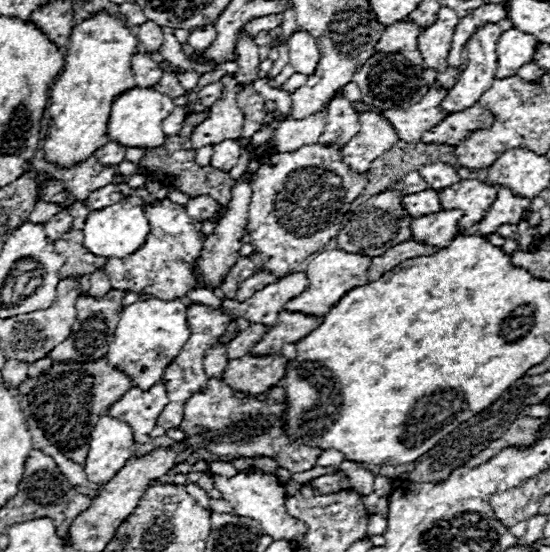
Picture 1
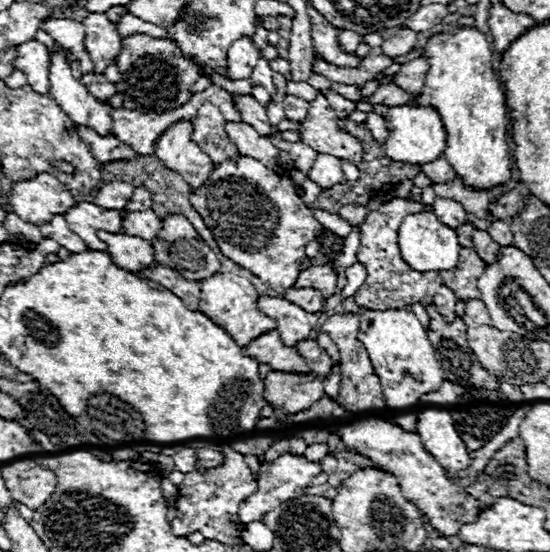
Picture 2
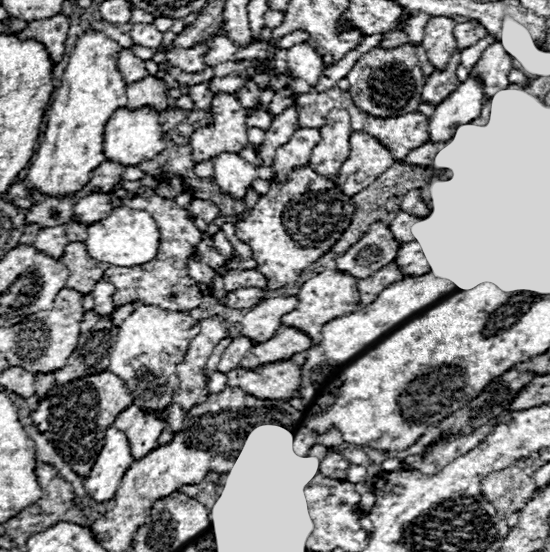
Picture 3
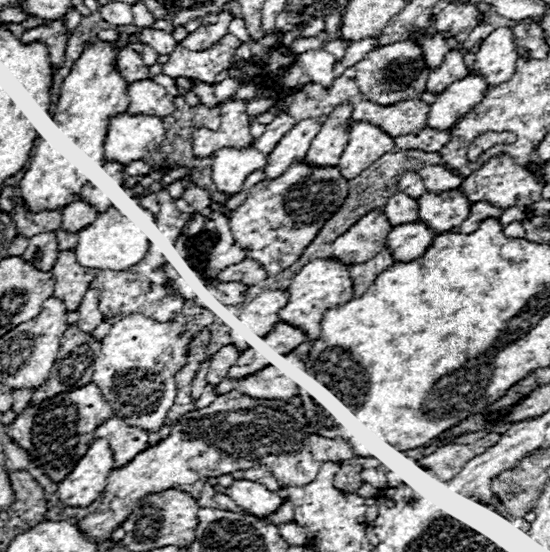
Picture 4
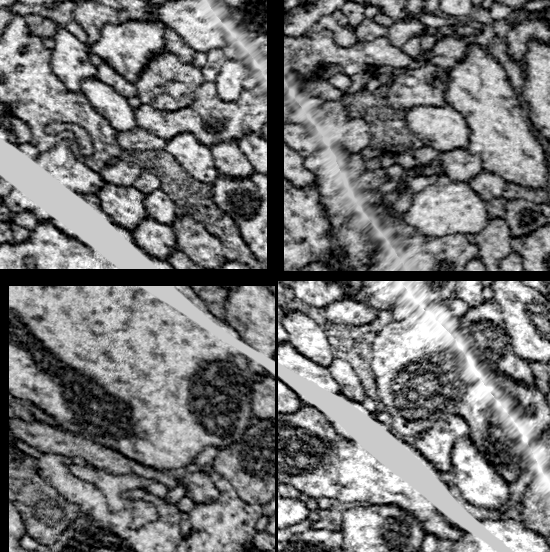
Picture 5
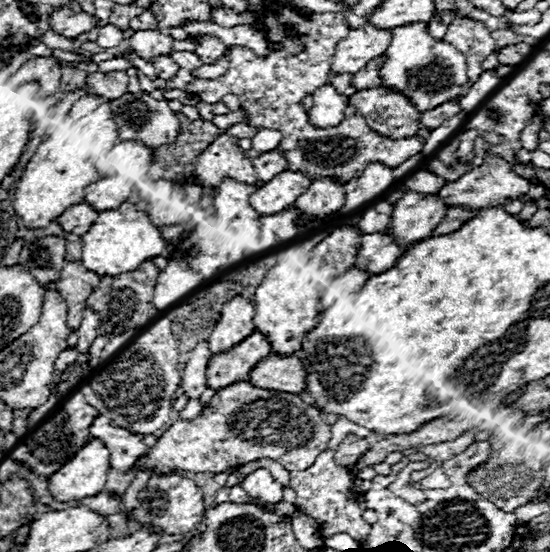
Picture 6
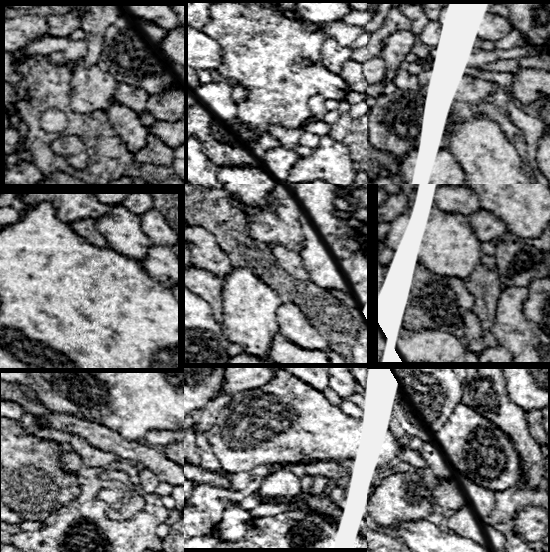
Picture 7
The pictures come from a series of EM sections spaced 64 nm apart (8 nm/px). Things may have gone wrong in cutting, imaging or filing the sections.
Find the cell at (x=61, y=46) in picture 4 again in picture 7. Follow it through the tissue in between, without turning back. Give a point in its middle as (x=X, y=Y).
(x=527, y=83)

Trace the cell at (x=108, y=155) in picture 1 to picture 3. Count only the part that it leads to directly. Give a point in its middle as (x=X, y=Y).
(x=106, y=175)

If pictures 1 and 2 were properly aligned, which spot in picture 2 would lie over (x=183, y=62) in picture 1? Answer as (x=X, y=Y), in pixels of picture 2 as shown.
(x=365, y=68)

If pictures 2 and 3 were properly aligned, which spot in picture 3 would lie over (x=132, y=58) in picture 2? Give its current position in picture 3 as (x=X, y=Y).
(x=408, y=60)

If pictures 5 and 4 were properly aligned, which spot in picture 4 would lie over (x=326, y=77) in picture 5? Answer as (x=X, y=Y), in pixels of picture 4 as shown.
(x=235, y=85)

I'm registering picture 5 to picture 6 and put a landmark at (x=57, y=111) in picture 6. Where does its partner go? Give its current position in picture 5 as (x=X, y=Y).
(x=515, y=79)

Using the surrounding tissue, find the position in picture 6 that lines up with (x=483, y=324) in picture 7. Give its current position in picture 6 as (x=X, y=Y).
(x=77, y=331)

